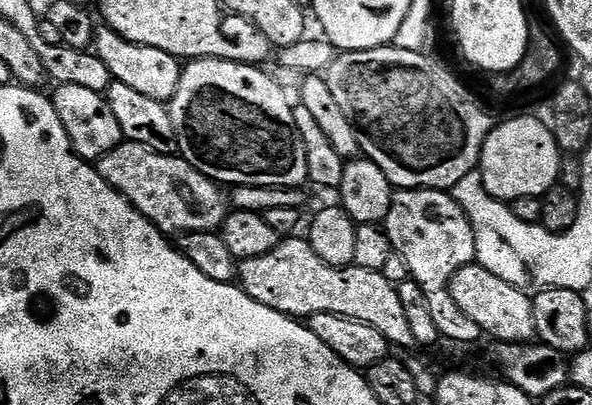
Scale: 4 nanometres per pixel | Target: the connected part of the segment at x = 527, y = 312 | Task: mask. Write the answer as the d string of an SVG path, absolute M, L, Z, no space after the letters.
M471 264L460 268L456 276L448 283L456 306L468 320L480 324L483 335L494 342L532 342L538 337L536 316L532 316L534 303L527 291L508 284L508 280L500 280L488 272L488 268Z

